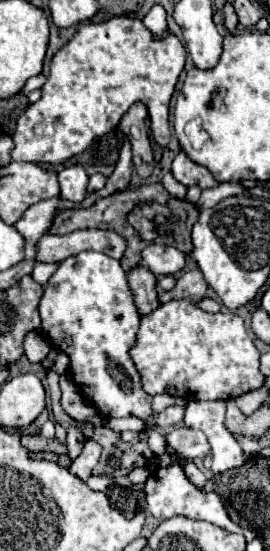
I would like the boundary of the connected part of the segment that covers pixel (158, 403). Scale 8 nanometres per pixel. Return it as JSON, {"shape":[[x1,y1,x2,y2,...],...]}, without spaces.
{"shape":[[159,394,159,396,155,396,155,398,153,398,151,410,153,410,153,414,159,414,159,412,161,412,161,410,165,410,169,404,179,404,179,406,185,406,185,404,187,404,187,400,177,400,177,398,173,398,173,396]]}

